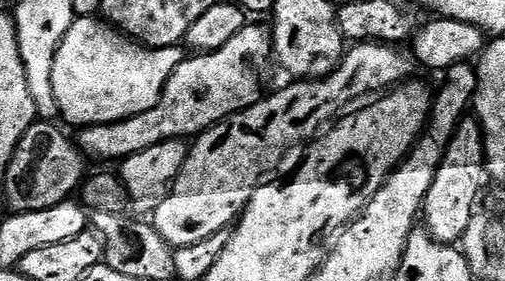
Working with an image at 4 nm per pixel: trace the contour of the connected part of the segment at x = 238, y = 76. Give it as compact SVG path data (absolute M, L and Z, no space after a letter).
M246 23L239 31L239 35L235 35L235 39L229 40L222 49L217 49L214 53L197 53L186 56L185 60L179 63L179 67L175 67L175 71L167 79L155 107L122 121L112 121L106 125L84 126L80 130L79 148L86 158L98 157L101 161L120 163L139 151L147 151L147 147L155 147L155 143L160 141L196 138L213 125L218 125L226 117L230 117L232 113L243 111L254 105L256 101L261 100L263 96L261 76L268 71L269 61L271 65L273 56L272 32L266 26L264 29L261 25Z

